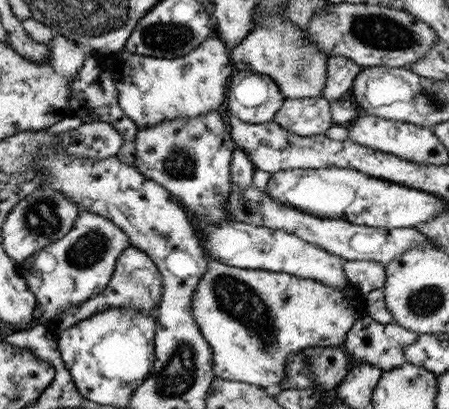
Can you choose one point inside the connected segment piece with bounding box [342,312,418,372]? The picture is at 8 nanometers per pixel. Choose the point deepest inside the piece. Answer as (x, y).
(368, 341)

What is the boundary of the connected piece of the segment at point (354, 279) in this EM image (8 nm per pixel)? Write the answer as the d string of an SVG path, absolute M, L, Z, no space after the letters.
M353 259L344 261L342 269L349 282L364 294L382 288L385 280L384 267L377 261Z

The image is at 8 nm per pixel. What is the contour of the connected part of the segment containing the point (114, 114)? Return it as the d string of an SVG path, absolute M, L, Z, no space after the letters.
M94 55L87 57L82 67L76 72L76 75L70 82L70 115L79 118L81 123L85 122L107 122L119 135L121 135L122 143L114 154L120 162L124 162L129 166L135 166L134 155L134 136L136 132L135 123L131 122L123 114L118 107L116 90L110 75L111 72L103 69L100 63L100 57Z

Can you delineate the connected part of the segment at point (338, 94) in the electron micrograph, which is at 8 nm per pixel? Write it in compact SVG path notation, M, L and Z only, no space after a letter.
M333 55L327 59L326 81L322 90L322 97L328 101L344 98L349 92L355 75L362 69L351 59Z

